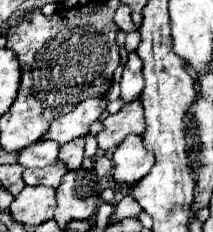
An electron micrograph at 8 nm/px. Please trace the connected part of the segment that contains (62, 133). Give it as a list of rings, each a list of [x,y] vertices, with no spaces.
[[[87,98],[85,102],[75,106],[75,110],[71,110],[69,114],[53,120],[49,130],[43,134],[43,140],[53,140],[59,146],[63,146],[79,136],[85,136],[89,132],[89,126],[101,116],[105,108],[107,108],[105,98]]]

